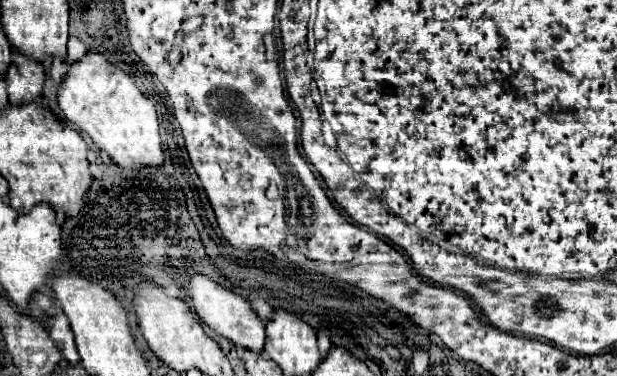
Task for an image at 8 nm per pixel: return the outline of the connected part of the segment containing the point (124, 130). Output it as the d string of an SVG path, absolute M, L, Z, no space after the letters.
M87 52L81 62L71 64L57 100L67 122L79 132L85 132L99 150L107 152L113 164L127 170L151 170L163 166L165 154L153 102L137 90L131 76L109 64L101 54Z

